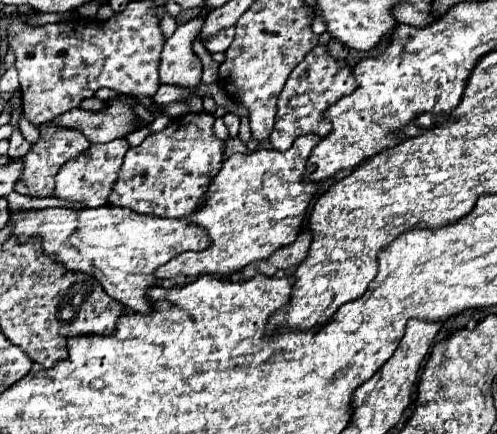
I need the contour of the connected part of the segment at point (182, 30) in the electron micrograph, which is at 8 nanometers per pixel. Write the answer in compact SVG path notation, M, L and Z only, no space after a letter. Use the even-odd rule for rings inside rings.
M194 18L186 24L180 24L176 32L166 40L162 48L162 58L160 58L160 82L162 84L174 84L174 86L198 86L200 84L202 64L200 64L200 58L192 50L192 42L196 40L200 26L202 26L202 18Z

